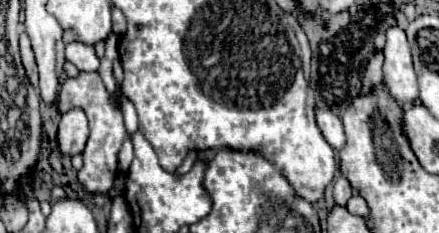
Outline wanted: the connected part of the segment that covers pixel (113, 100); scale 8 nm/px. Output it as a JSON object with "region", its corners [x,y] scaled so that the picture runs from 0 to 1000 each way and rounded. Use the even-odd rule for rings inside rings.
{"region":[[[180,313],[175,330],[153,330],[139,356],[130,442],[125,459],[134,485],[153,485],[166,459],[180,459],[194,476],[203,511],[203,597],[189,657],[189,725],[180,734],[180,777],[194,794],[198,820],[216,837],[239,837],[262,777],[267,742],[267,665],[280,622],[280,605],[294,588],[285,528],[280,528],[280,476],[267,425],[267,399],[248,399],[226,330],[226,313]]]}

